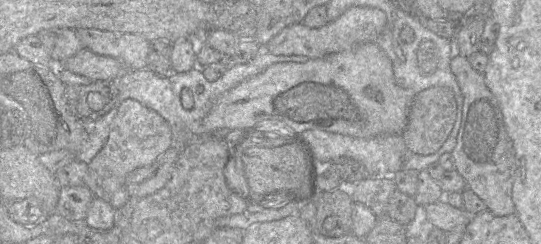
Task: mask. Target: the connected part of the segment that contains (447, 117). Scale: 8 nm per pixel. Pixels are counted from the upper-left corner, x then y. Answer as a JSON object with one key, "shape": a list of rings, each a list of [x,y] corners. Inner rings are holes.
{"shape":[[[431,87],[416,95],[410,108],[407,125],[401,134],[407,150],[421,156],[436,153],[444,145],[453,129],[456,107],[455,97],[446,87]]]}

